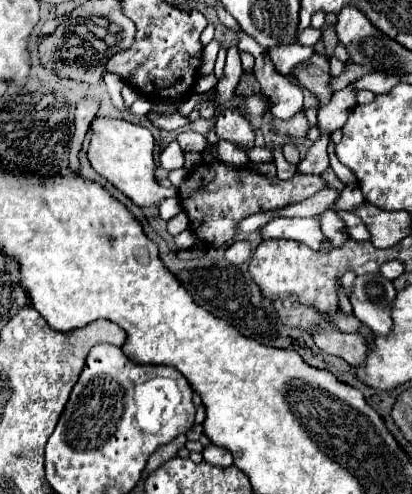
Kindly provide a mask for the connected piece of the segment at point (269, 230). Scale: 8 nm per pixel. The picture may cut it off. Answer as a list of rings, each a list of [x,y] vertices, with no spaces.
[[[314,215],[314,217],[294,217],[294,219],[278,217],[278,219],[272,219],[266,227],[262,227],[262,235],[264,235],[264,239],[268,239],[268,237],[294,239],[294,241],[308,245],[314,251],[320,251],[322,241],[326,237],[320,229],[320,215]]]

